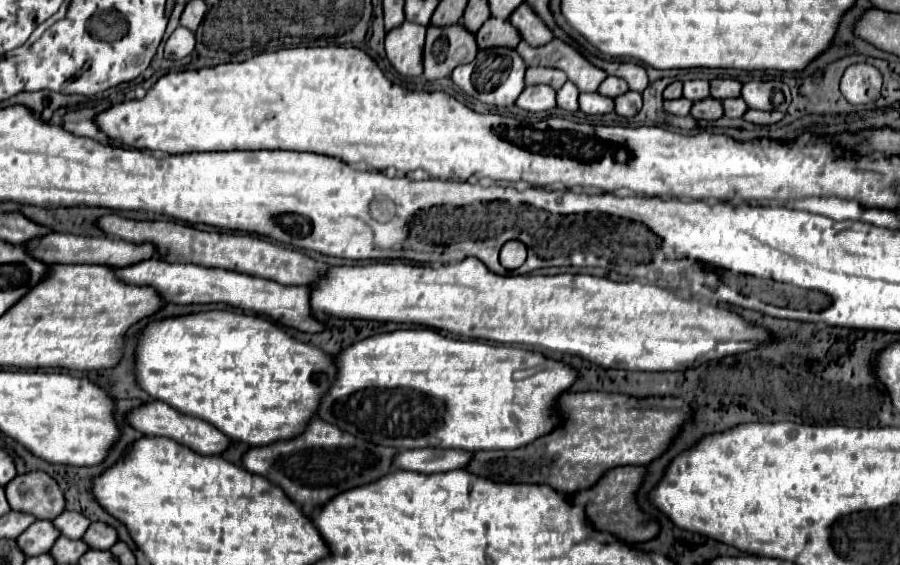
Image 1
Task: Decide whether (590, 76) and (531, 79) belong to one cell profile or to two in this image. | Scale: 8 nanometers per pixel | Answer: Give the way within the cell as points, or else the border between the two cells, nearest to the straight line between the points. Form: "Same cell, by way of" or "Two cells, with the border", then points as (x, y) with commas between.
Two cells, with the border (527, 68), (531, 68), (531, 66), (556, 68), (560, 71), (563, 71), (567, 75), (567, 80)

